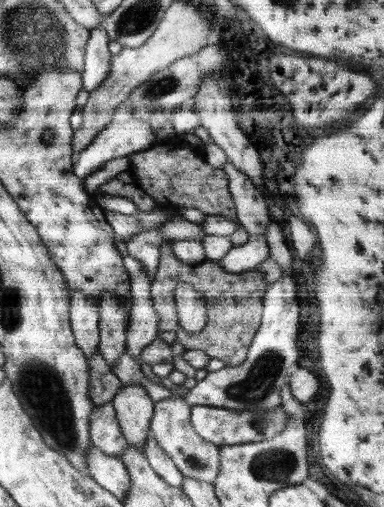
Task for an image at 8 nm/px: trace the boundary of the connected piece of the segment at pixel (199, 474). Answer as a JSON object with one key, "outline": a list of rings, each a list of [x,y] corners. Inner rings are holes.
{"outline":[[[164,398],[154,404],[154,414],[151,418],[150,435],[158,446],[170,456],[178,470],[186,478],[194,478],[198,482],[214,484],[220,472],[220,447],[202,439],[193,430],[190,422],[192,407],[186,404],[184,398]]]}

